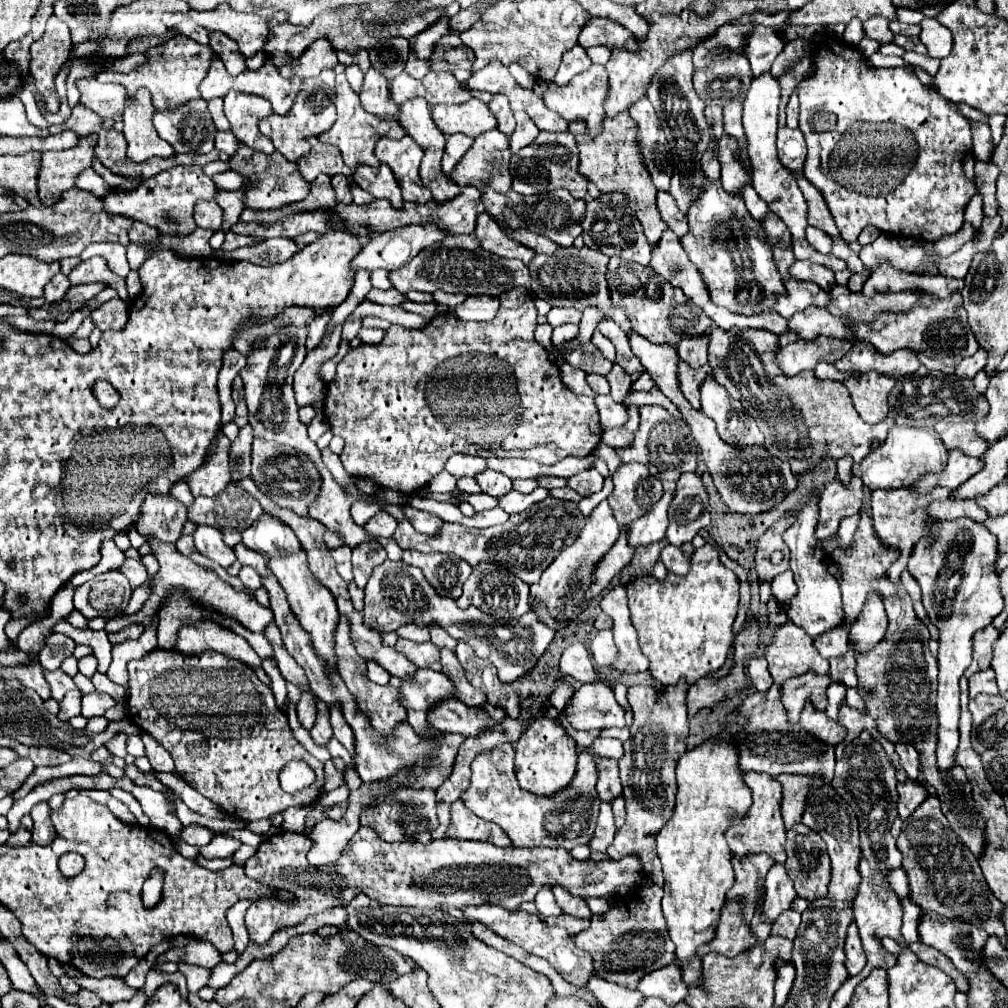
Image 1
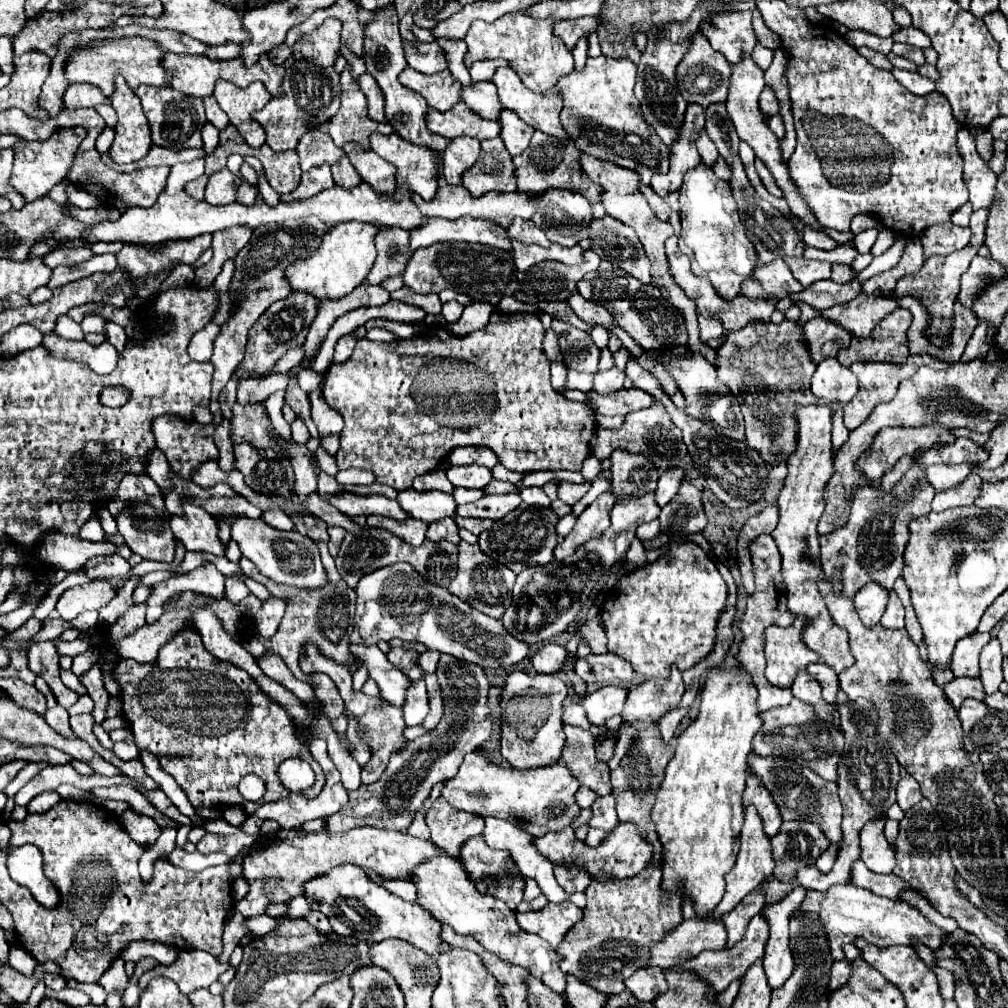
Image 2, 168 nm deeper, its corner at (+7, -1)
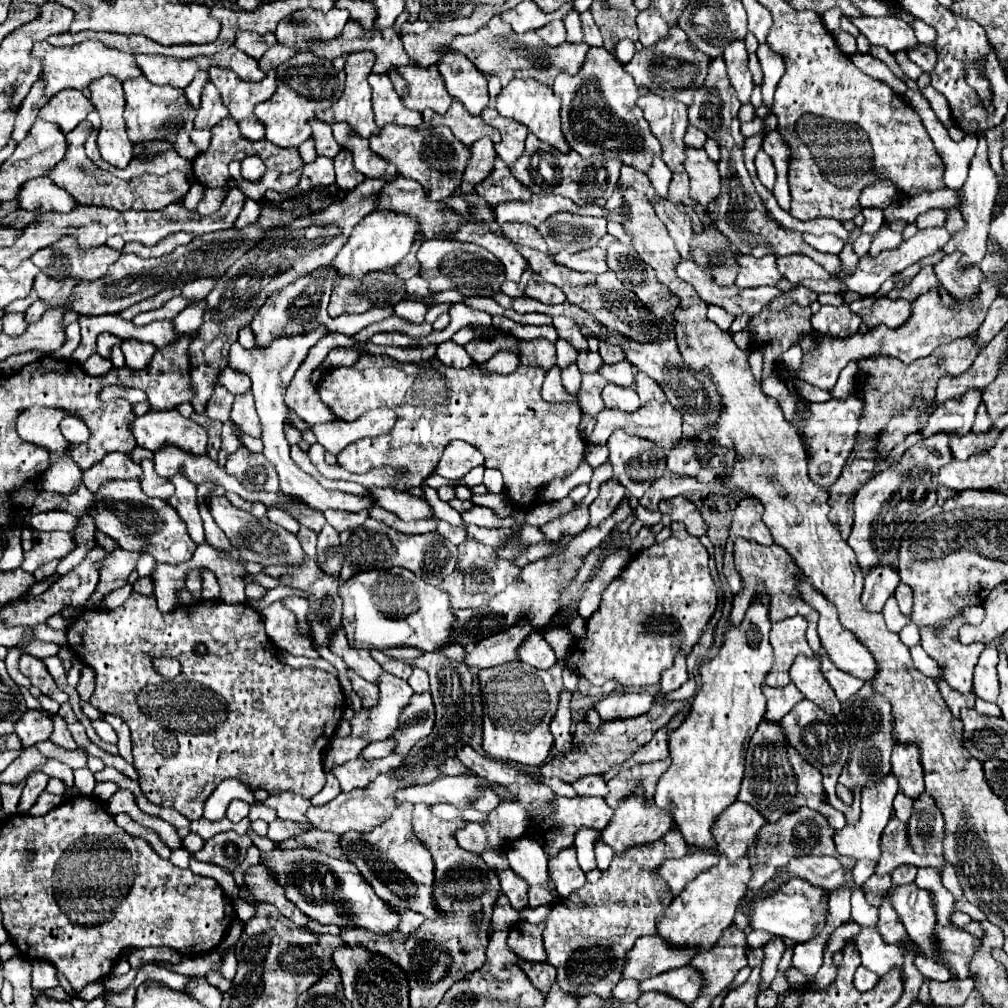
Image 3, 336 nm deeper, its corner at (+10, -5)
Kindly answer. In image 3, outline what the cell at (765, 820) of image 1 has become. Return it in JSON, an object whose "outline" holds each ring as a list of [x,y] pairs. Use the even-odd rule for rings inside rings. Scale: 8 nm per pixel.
{"outline":[[[714,866],[696,876],[696,880],[686,884],[686,888],[672,900],[664,918],[660,918],[658,934],[678,946],[700,944],[702,948],[710,948],[720,938],[720,932],[734,922],[734,914],[748,890],[752,874],[750,866]]]}

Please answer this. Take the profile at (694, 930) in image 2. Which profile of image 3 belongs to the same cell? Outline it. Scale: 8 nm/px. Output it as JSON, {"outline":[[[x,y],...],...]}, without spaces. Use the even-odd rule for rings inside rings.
{"outline":[[[642,936],[636,940],[632,952],[628,952],[628,964],[622,978],[634,978],[638,982],[658,976],[670,968],[686,966],[700,950],[694,946],[668,944],[660,936]]]}

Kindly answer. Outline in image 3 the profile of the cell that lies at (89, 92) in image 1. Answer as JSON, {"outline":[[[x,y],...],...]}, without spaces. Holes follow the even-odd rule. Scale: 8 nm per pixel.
{"outline":[[[64,90],[50,98],[50,102],[40,110],[40,118],[60,124],[62,132],[66,134],[74,130],[92,110],[94,110],[92,100],[86,98],[82,92]]]}

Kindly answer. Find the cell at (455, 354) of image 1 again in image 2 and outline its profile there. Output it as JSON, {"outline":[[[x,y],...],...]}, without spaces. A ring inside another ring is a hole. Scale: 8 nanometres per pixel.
{"outline":[[[493,312],[491,320],[485,328],[475,330],[467,336],[455,336],[455,334],[449,334],[447,330],[443,330],[441,326],[431,326],[427,332],[423,332],[411,340],[393,340],[389,344],[387,342],[359,340],[355,344],[351,358],[347,362],[333,364],[327,370],[325,382],[323,382],[323,396],[325,396],[327,404],[333,410],[337,410],[345,420],[345,428],[341,432],[341,450],[335,456],[337,468],[339,470],[345,470],[345,468],[371,470],[377,476],[377,482],[383,482],[383,484],[395,488],[397,492],[403,492],[403,490],[411,488],[411,484],[417,476],[435,470],[453,448],[457,448],[457,446],[485,446],[485,448],[491,448],[495,452],[495,456],[499,456],[499,462],[505,468],[515,470],[515,472],[533,472],[533,470],[575,470],[575,472],[579,472],[583,460],[591,452],[589,446],[591,446],[591,438],[595,434],[595,412],[587,402],[571,402],[561,392],[555,392],[551,388],[551,380],[549,380],[551,360],[543,352],[543,336],[545,336],[545,330],[543,330],[541,320],[537,316]]]}

